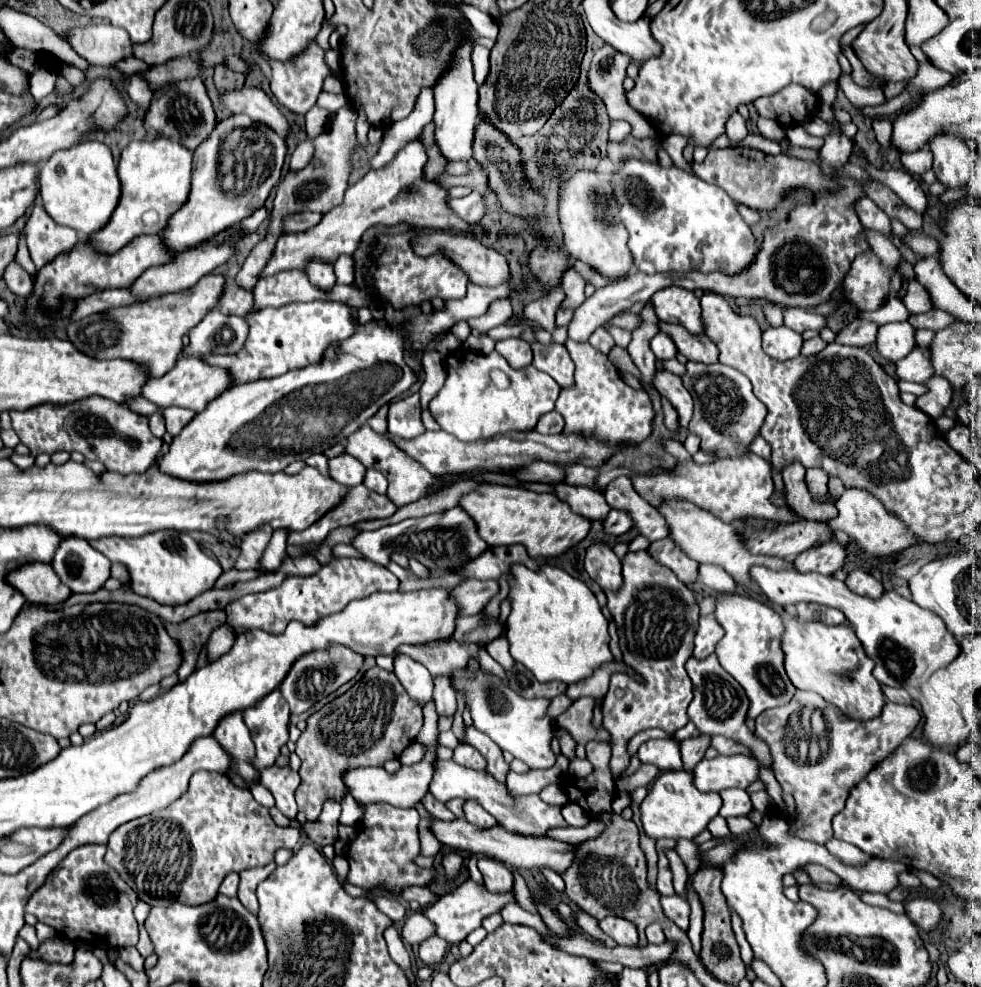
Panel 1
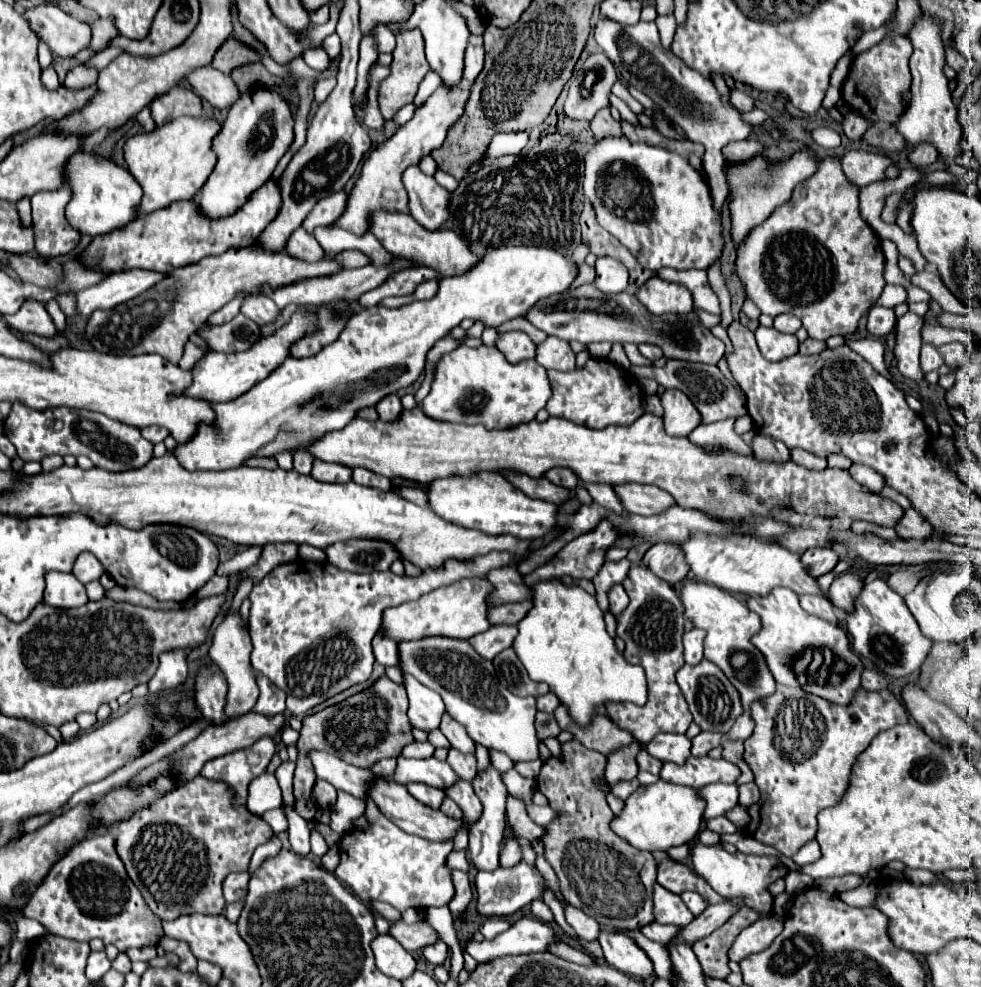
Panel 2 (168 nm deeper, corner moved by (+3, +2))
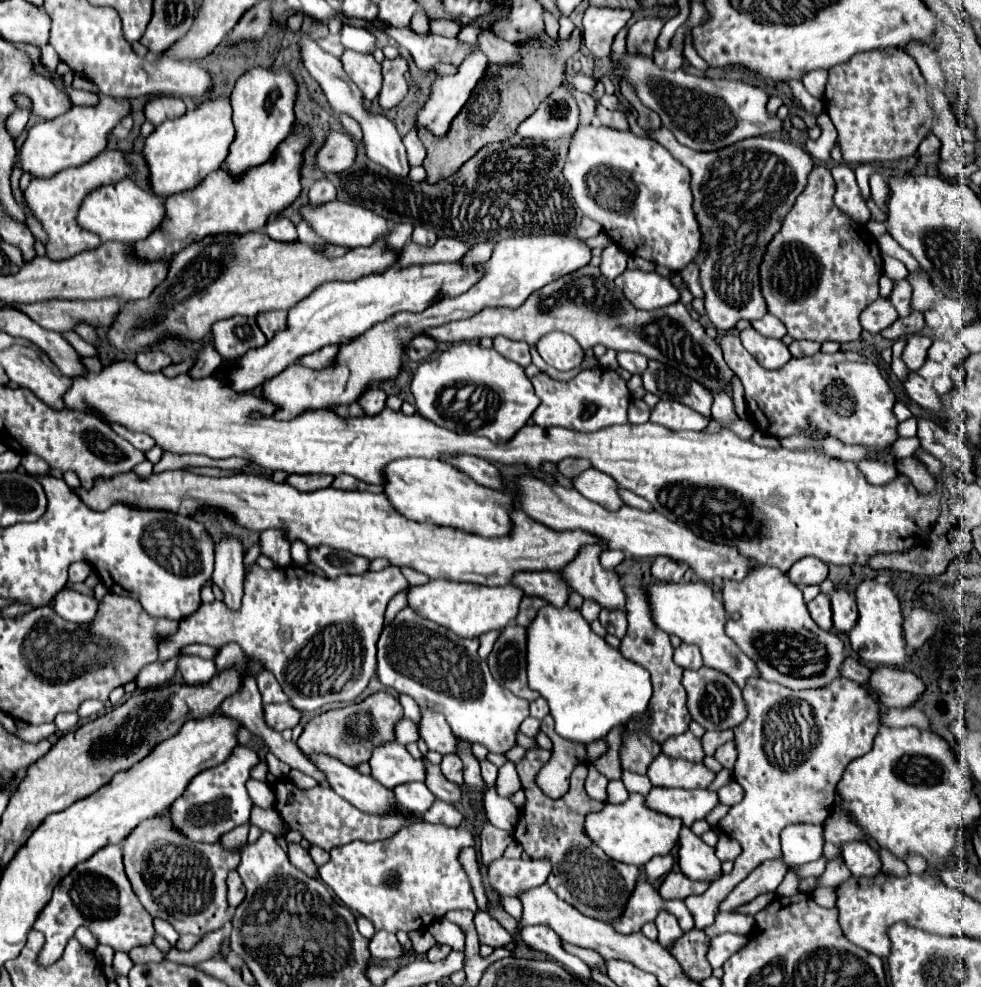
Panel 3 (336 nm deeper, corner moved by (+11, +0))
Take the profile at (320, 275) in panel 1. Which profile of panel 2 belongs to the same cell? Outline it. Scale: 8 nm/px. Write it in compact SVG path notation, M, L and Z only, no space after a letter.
M296 228L290 234L288 244L286 244L286 252L292 254L292 258L300 258L304 262L318 262L318 260L322 260L326 256L324 248L304 228Z

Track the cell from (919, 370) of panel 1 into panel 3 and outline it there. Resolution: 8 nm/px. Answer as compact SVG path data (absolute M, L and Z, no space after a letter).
M910 336L908 338L908 344L902 352L902 362L910 368L910 370L918 370L924 362L926 362L926 354L928 354L928 348L930 348L932 340L926 338L926 336Z

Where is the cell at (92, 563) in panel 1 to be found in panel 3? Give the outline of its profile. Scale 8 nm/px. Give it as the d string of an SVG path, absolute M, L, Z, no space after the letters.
M74 562L74 564L70 564L70 568L68 568L68 582L84 582L86 578L88 578L88 574L90 574L90 566L86 564L86 562Z

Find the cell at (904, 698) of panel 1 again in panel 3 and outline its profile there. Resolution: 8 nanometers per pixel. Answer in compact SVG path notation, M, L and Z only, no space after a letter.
M846 656L844 658L844 664L840 666L840 676L864 686L868 682L868 676L870 676L870 668L866 664L862 664L860 660L852 658L852 656Z

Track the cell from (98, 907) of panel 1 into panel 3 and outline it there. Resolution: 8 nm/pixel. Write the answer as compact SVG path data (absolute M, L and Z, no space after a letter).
M120 846L102 848L92 858L84 860L84 864L78 864L54 888L52 900L44 906L34 924L34 928L46 936L46 944L42 946L36 962L40 966L52 966L60 960L68 938L72 938L80 926L90 928L100 944L108 944L110 948L122 952L152 942L152 916L142 908L138 896L132 892L132 886L124 874Z

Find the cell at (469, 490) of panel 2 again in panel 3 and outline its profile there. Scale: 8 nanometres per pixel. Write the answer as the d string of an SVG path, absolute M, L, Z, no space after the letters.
M436 458L392 460L384 468L384 494L406 520L468 528L468 532L480 532L484 538L506 536L512 530L508 512L514 510L514 504L508 494L480 486L470 476L456 472L456 468Z

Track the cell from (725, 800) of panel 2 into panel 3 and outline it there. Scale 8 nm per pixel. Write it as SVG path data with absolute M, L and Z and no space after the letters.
M652 788L646 796L646 808L672 818L680 818L686 826L692 826L694 820L706 818L706 814L716 804L718 796L710 790L684 792L680 788Z

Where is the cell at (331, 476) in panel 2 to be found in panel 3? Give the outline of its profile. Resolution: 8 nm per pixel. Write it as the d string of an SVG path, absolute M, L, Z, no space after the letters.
M292 474L292 476L288 476L286 482L292 484L292 488L296 488L298 492L314 492L314 490L322 490L322 488L332 486L332 480L334 480L334 476L324 476L324 474L320 474L320 476Z

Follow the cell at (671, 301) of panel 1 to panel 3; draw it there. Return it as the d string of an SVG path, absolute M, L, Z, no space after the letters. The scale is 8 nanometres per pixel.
M624 270L614 282L636 308L652 310L680 300L680 294L670 280L656 272Z

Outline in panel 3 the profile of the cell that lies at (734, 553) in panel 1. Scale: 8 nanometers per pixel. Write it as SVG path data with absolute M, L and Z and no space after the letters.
M588 468L580 472L578 476L572 478L572 484L574 484L574 490L578 490L584 498L598 502L604 508L608 510L620 508L620 498L616 496L618 484L610 476L604 476L602 472L598 472L596 468Z

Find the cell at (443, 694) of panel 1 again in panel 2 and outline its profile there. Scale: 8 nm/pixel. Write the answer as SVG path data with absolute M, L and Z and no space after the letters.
M446 712L442 714L440 730L444 732L444 736L450 740L450 744L454 748L464 750L464 752L474 752L474 742L472 742L472 738L468 738L464 726L460 726L460 722L450 718L450 714L446 714Z

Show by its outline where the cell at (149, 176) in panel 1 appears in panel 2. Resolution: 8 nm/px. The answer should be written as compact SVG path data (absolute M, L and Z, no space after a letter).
M176 118L174 122L168 122L152 132L142 132L126 140L126 166L144 190L138 206L138 216L168 208L180 200L192 200L198 194L200 186L206 182L214 166L210 144L218 130L220 124L210 118Z

